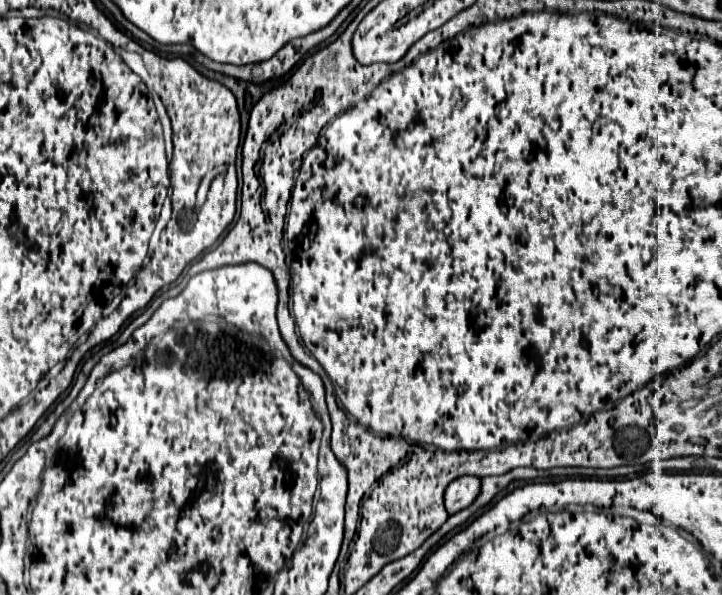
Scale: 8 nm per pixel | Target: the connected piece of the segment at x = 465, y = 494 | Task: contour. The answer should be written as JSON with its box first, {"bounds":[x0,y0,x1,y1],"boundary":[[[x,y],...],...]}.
{"bounds":[443,477,479,515],"boundary":[[[459,477],[455,481],[451,481],[451,485],[447,485],[443,501],[445,501],[445,509],[449,515],[465,509],[467,505],[471,505],[477,497],[479,491],[479,477]]]}

